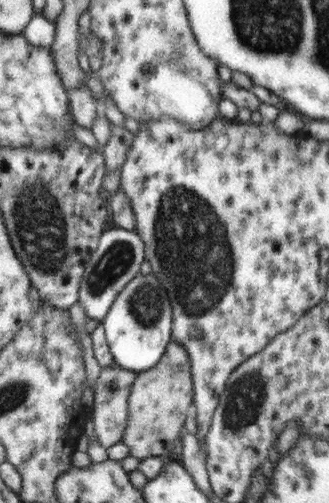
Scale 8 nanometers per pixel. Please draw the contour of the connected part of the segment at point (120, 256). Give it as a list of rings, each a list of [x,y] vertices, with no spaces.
[[[115,227],[102,233],[101,242],[90,256],[89,263],[86,263],[80,282],[80,297],[76,303],[82,305],[84,315],[100,323],[120,290],[139,274],[140,263],[143,260],[143,244],[135,231]]]

